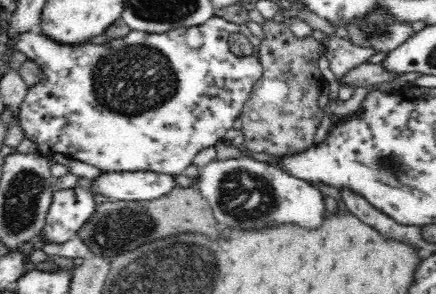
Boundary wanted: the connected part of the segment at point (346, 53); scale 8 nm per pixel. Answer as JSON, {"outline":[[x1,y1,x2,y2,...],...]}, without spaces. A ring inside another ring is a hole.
{"outline":[[325,34,325,37,319,42,329,60,331,71,338,80,345,73,349,73,353,67,365,63,371,55,375,54,372,49,355,47,346,38,337,37,335,34]]}

